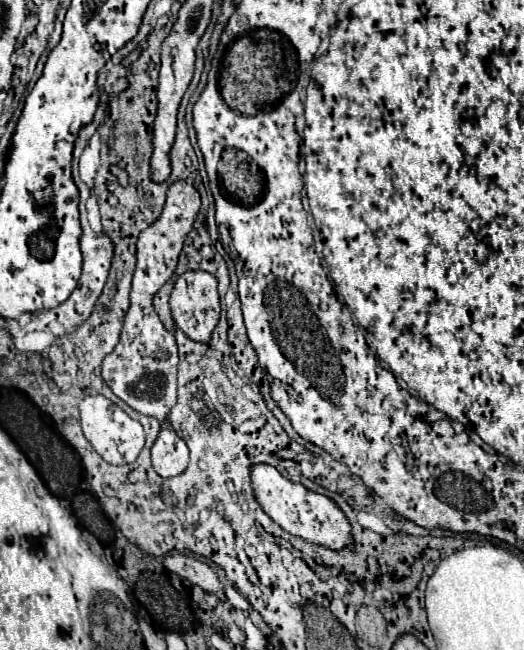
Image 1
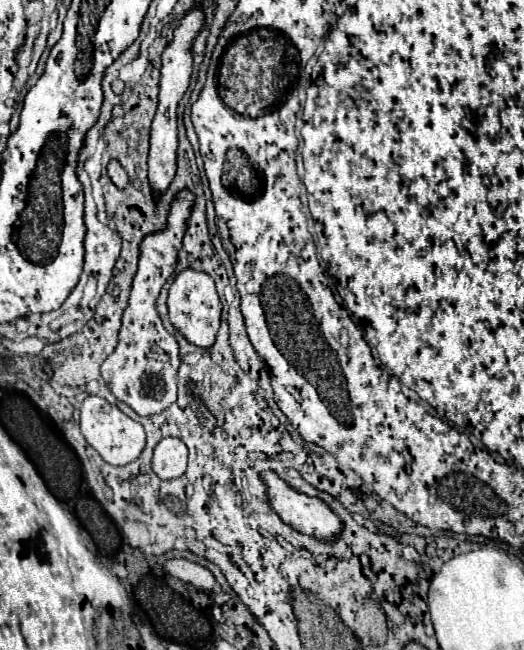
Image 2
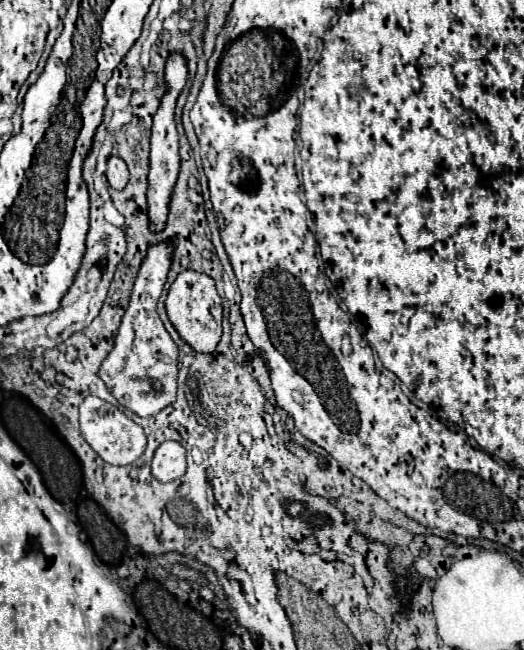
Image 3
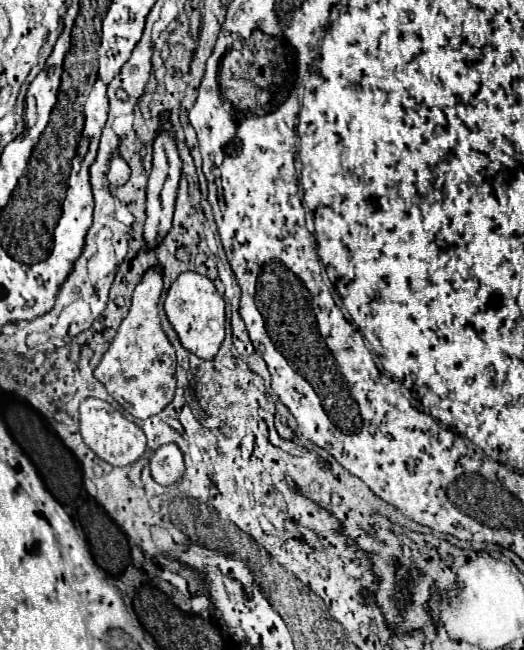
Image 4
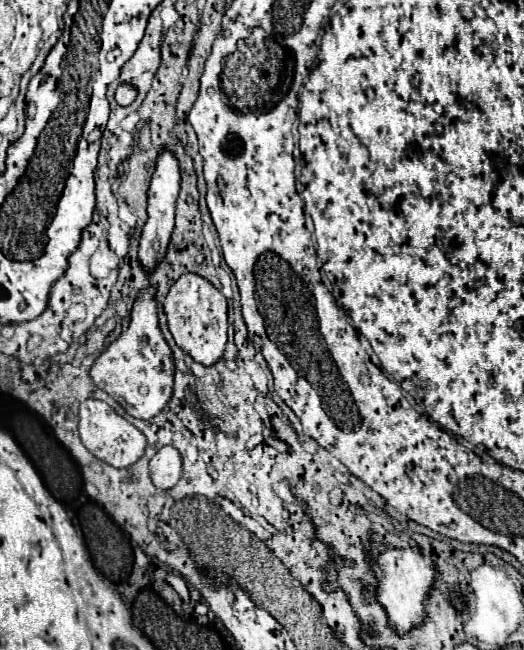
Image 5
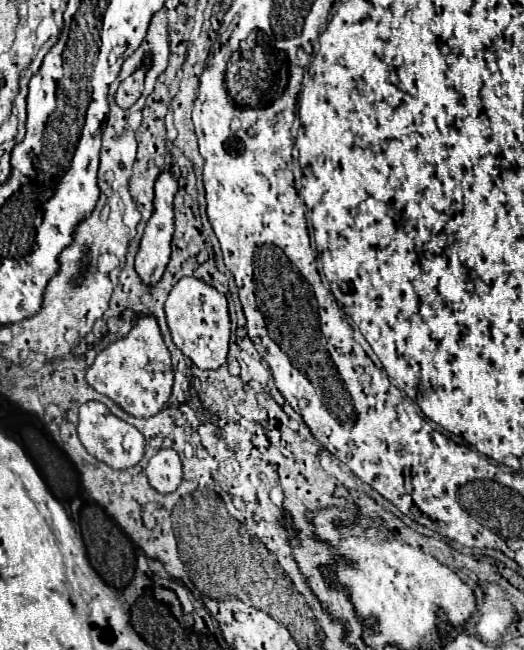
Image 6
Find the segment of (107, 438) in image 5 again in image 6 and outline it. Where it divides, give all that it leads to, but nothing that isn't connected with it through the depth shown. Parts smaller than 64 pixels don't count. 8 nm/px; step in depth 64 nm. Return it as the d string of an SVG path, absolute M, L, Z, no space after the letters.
M88 402L80 408L80 420L78 420L78 438L96 460L108 464L114 470L126 470L136 466L144 456L144 436L128 422L116 418L110 414L110 410L100 402Z

